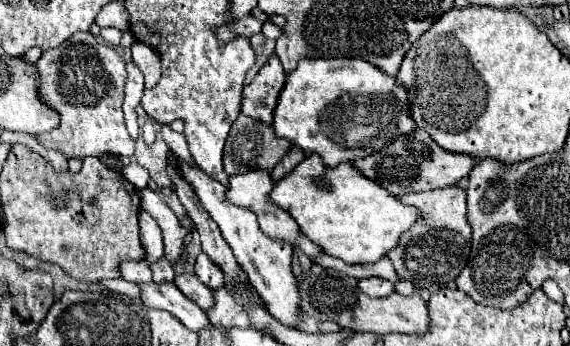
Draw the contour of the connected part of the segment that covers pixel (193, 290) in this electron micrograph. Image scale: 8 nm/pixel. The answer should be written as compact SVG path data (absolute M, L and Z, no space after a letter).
M184 273L180 277L174 279L176 287L190 299L194 301L202 311L210 311L212 305L214 305L214 295L212 295L212 289L204 287L204 283L200 283L196 279L196 275L190 275L190 273Z

